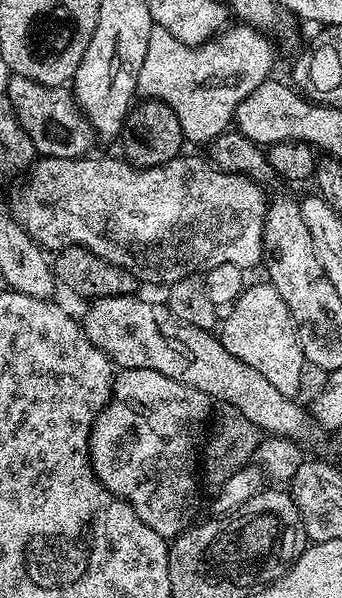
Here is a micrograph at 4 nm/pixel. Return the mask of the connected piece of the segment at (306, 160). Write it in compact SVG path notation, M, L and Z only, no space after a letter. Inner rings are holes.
M276 78L265 80L262 86L258 86L255 92L251 92L240 103L234 124L243 136L256 144L261 146L276 144L267 149L267 154L272 171L277 177L282 176L292 182L307 181L312 177L318 158L306 143L296 139L307 134L308 128L304 125L304 116L311 114L313 105L299 91L285 84L279 84ZM283 140L292 141L283 142Z

